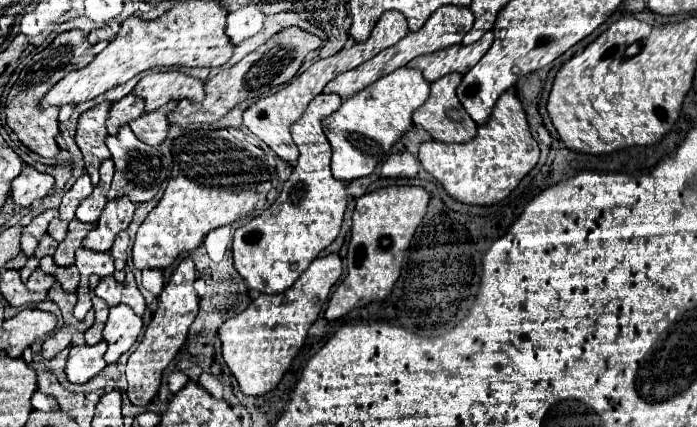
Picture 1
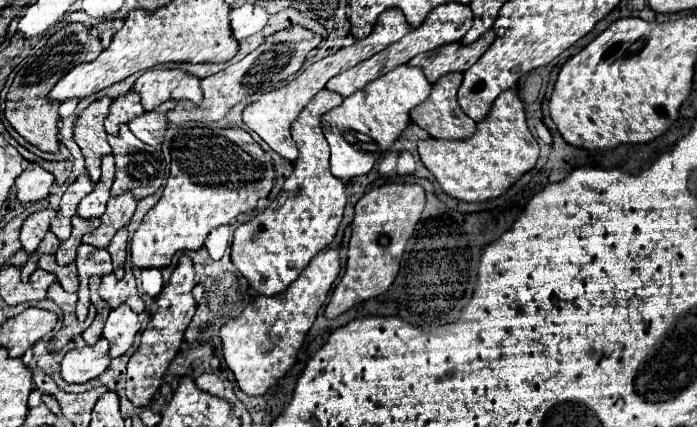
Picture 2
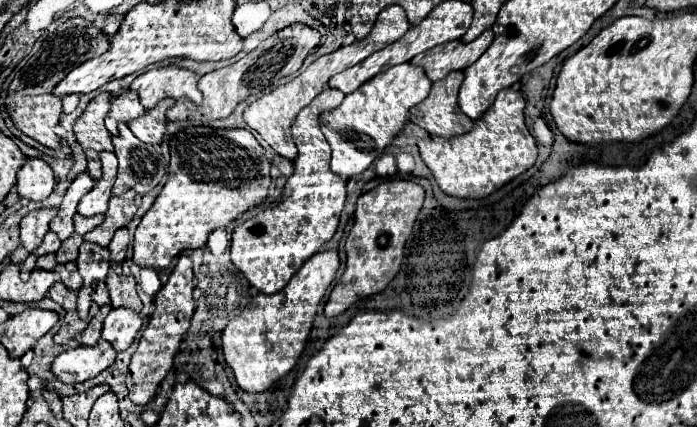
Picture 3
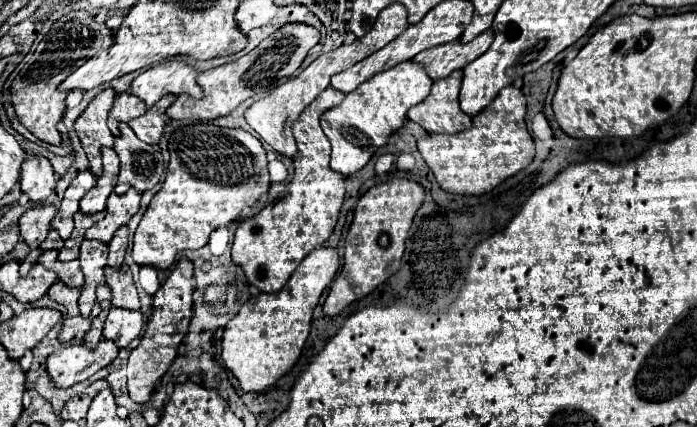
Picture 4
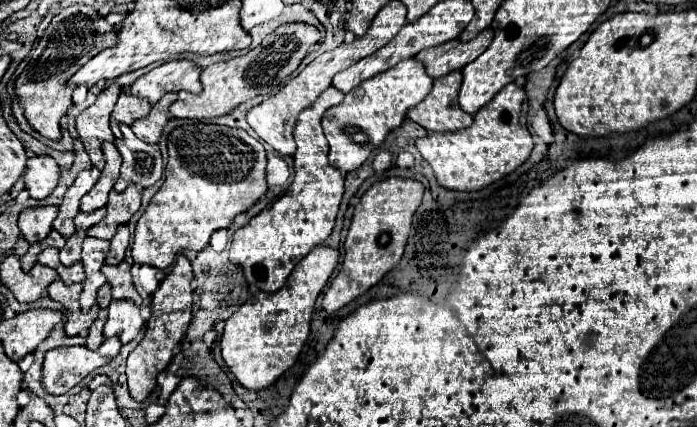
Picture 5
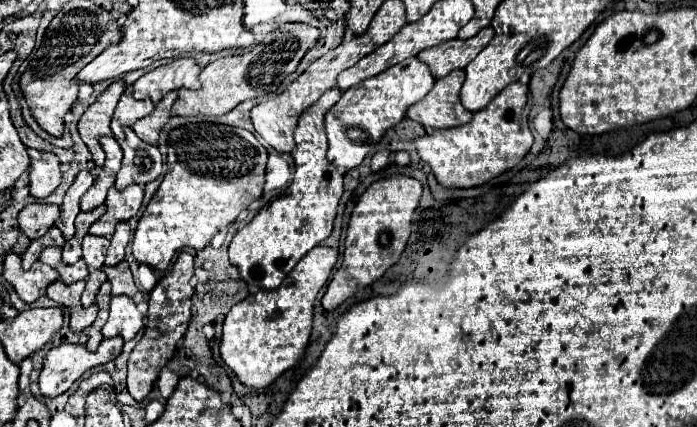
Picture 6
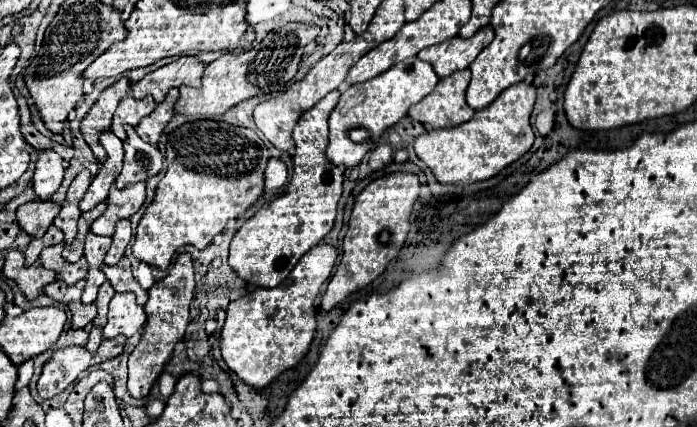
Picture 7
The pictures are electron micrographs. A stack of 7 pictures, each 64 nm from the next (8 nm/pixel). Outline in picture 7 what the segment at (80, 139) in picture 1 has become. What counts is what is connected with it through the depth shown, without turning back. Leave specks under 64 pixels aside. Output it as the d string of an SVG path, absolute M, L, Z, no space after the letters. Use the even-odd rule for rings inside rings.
M120 78L118 82L114 82L110 88L106 88L98 96L96 104L86 112L86 116L84 116L82 124L80 124L80 132L82 132L82 136L86 140L86 144L92 148L98 162L106 160L106 152L104 152L102 144L98 142L98 136L100 136L100 132L110 128L112 114L114 114L114 110L118 106L120 98L126 96L128 88L130 88L128 78Z

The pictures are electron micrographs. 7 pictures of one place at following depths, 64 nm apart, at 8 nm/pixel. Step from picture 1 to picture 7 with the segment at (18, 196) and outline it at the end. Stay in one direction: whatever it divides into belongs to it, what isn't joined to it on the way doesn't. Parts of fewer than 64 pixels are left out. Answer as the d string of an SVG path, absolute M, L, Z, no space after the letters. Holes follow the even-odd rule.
M54 150L40 152L32 178L32 190L36 192L36 196L40 200L48 200L62 184L62 178L64 178L62 158Z

